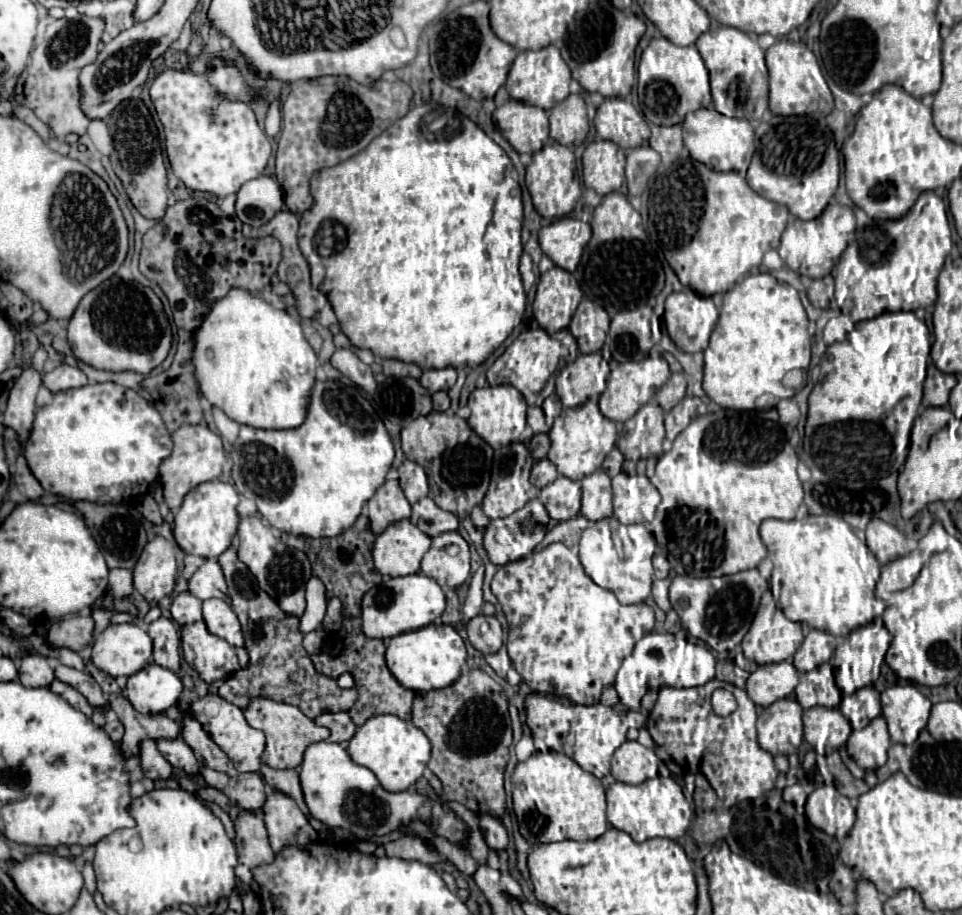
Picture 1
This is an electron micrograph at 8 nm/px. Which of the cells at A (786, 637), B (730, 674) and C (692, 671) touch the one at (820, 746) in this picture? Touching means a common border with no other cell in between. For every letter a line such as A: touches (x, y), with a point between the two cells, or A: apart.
A: apart
B: apart
C: apart

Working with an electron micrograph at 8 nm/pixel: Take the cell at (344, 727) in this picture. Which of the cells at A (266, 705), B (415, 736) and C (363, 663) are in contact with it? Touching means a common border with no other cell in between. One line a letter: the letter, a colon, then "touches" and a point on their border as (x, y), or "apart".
A: touches (323, 726)
B: touches (352, 737)
C: touches (351, 720)

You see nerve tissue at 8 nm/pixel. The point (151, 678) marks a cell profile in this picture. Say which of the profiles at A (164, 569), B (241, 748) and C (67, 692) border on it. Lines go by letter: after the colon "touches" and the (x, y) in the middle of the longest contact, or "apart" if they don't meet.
A: apart
B: touches (170, 707)
C: apart

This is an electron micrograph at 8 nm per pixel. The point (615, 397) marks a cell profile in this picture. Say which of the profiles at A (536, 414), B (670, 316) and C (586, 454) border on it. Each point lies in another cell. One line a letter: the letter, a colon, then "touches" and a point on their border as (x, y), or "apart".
A: apart
B: apart
C: touches (605, 415)

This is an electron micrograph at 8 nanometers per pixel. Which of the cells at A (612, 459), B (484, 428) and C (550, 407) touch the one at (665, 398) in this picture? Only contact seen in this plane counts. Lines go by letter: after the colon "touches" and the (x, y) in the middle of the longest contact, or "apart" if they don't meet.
A: apart
B: apart
C: apart

